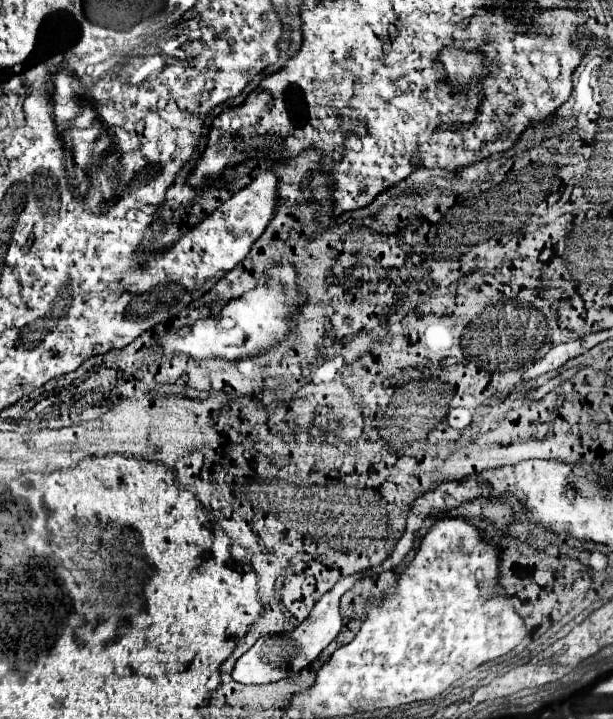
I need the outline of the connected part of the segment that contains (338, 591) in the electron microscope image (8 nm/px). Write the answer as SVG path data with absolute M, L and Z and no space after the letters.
M353 574L347 576L343 580L339 580L329 592L325 592L317 604L313 606L313 610L309 612L309 616L305 618L303 624L299 624L293 632L289 634L273 634L273 636L261 636L235 664L233 668L233 680L241 682L241 684L269 684L281 678L289 678L295 672L303 670L307 664L311 664L323 648L329 646L331 640L335 640L335 636L341 630L341 616L339 616L339 598L343 596L343 592L347 592L359 578L363 578L363 574Z

